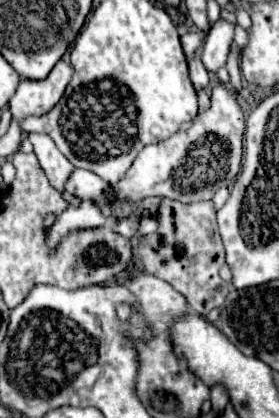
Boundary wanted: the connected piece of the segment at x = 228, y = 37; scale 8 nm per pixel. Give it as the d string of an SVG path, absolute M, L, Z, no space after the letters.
M218 19L218 23L210 29L204 51L202 51L202 63L204 63L206 71L216 73L220 67L226 65L226 57L228 57L232 39L234 39L234 25Z

